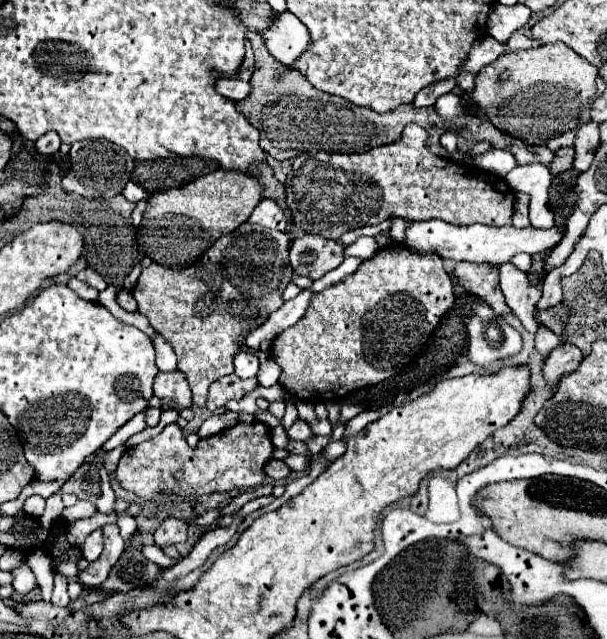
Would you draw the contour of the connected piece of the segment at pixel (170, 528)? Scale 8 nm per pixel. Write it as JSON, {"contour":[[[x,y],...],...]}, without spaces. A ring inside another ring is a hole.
{"contour":[[[168,517],[162,521],[162,525],[156,529],[154,533],[154,541],[158,547],[164,545],[178,545],[186,541],[186,531],[188,531],[188,523],[182,519],[174,519]]]}

